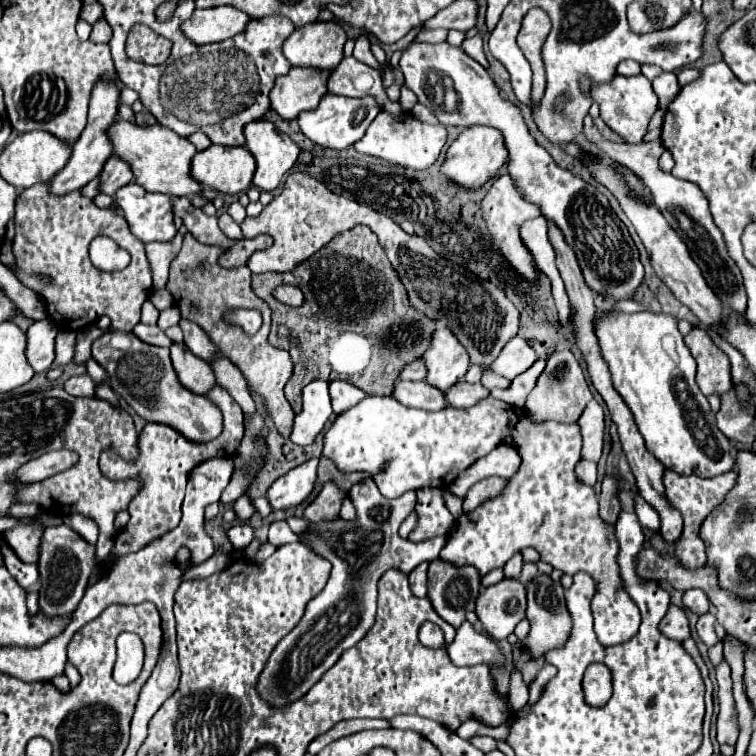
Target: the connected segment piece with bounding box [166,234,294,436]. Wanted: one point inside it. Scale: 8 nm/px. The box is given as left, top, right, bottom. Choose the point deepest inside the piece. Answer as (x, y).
(266, 370)

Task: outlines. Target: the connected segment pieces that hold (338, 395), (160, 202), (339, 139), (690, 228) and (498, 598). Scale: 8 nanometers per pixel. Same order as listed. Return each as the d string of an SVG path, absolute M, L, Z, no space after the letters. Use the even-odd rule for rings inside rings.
M344 380L330 382L330 398L332 398L334 414L340 414L340 412L356 406L364 396L366 396L366 392L362 392L360 388L356 388L350 382L344 382Z
M126 184L116 192L116 202L140 242L170 242L176 234L170 196L146 192L138 184Z
M326 94L318 108L314 112L302 112L302 116L298 116L298 126L302 130L302 134L306 138L310 138L314 144L324 146L324 148L348 148L354 142L358 142L366 128L370 126L370 122L378 116L380 106L376 102L374 96L364 96L364 98L348 98L348 96L334 96L334 94Z
M586 116L584 118L584 130L582 130L584 140L594 146L600 154L606 154L608 158L616 160L618 164L630 168L636 176L640 176L644 180L644 184L652 190L654 196L654 204L656 208L662 212L662 216L666 216L668 224L676 230L676 234L684 240L684 244L688 246L688 252L692 256L692 260L698 264L698 268L702 270L702 276L706 278L706 282L710 284L710 288L714 290L714 294L736 314L746 312L746 288L742 284L742 272L740 268L730 260L728 252L726 252L726 244L722 240L722 232L718 232L718 226L714 224L710 210L708 210L708 200L706 196L702 196L702 190L686 180L678 180L672 174L664 174L658 168L658 156L664 152L664 146L660 140L656 142L644 142L638 146L630 146L630 144L618 144L618 142L608 142L602 138L602 134L598 132L598 128L592 124L592 118Z
M516 578L484 588L476 600L476 616L494 640L506 640L526 612L526 590Z

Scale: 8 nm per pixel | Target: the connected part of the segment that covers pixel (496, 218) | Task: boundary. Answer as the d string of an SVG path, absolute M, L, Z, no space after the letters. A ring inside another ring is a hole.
M502 174L500 178L494 180L494 184L490 186L488 194L484 196L482 204L480 204L480 212L482 212L482 220L492 236L492 242L496 244L496 248L500 250L500 254L506 258L506 262L510 264L512 270L516 270L526 282L534 284L538 282L538 266L536 266L536 260L532 256L532 252L528 250L528 246L522 242L520 238L520 226L534 218L534 216L540 216L538 208L534 208L534 204L522 200L522 196L518 196L518 192L514 192L514 186L512 186L512 180L508 174Z

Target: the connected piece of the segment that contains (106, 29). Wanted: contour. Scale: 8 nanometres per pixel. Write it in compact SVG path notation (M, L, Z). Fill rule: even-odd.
M100 18L100 20L94 24L94 28L92 28L90 40L92 40L92 42L108 44L108 42L110 42L110 36L112 36L112 28L110 28L110 24L106 22L106 18Z

